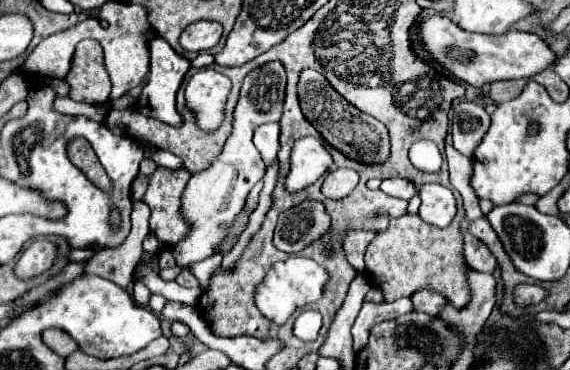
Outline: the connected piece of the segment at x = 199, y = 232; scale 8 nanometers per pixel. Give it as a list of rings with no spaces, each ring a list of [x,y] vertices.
[[[277,61],[251,71],[243,81],[241,99],[237,103],[235,119],[233,119],[233,133],[229,141],[225,143],[223,153],[217,157],[217,161],[209,169],[189,179],[183,191],[183,201],[181,201],[181,217],[185,217],[185,223],[189,225],[189,233],[185,241],[173,245],[171,249],[175,261],[183,267],[183,271],[175,279],[181,287],[199,287],[197,279],[189,273],[187,265],[217,253],[217,247],[221,239],[225,237],[227,227],[233,223],[235,215],[245,205],[245,197],[249,195],[251,187],[263,177],[265,165],[261,161],[257,147],[253,145],[253,131],[255,127],[263,123],[281,119],[283,101],[285,101],[285,85],[287,85],[287,75],[285,75],[283,65]]]

